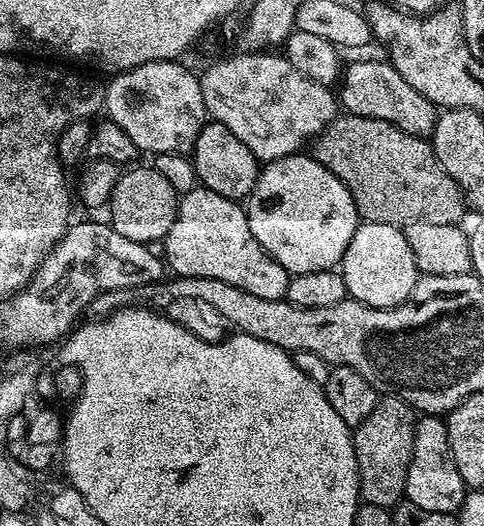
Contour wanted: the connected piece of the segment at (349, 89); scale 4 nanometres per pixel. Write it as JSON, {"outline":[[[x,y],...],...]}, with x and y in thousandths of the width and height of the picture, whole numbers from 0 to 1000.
{"outline":[[[752,112],[721,127],[717,122],[698,158],[698,196],[717,217],[806,230],[806,238],[831,245],[841,257],[884,260],[901,243],[901,198],[872,184],[872,177],[864,177],[855,162],[845,162],[839,146],[831,146],[831,139],[822,139],[822,131],[814,131],[800,116],[775,120],[769,112]]]}

